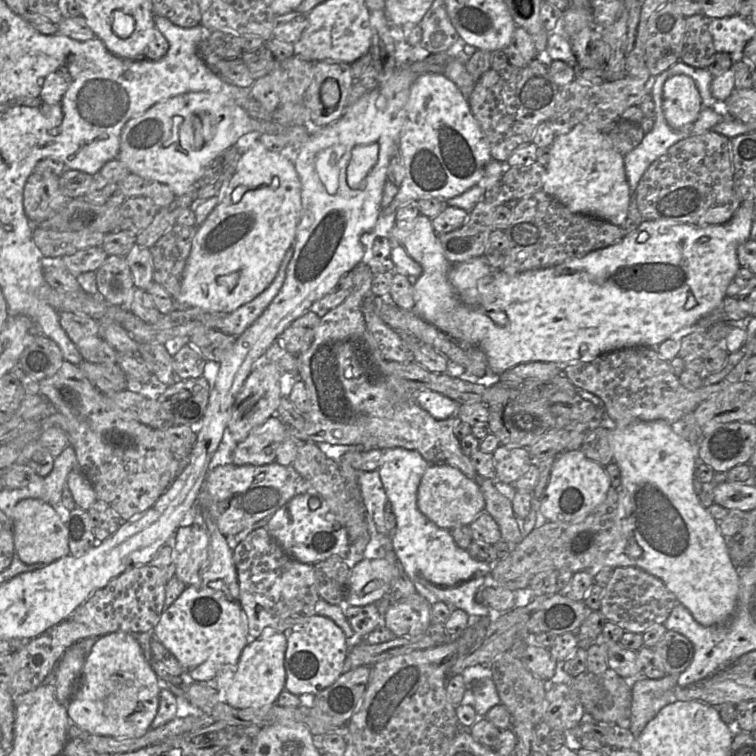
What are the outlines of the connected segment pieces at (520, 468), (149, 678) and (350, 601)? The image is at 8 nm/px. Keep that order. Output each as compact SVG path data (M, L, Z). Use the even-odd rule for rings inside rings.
M500 444L492 454L496 479L507 484L516 481L531 463L527 448L523 446Z
M114 632L97 639L89 652L78 682L77 693L66 704L70 722L93 735L114 738L139 738L150 728L159 707L160 679L146 660L135 636Z
M386 558L363 559L350 571L343 606L366 606L381 600L393 579L393 566Z

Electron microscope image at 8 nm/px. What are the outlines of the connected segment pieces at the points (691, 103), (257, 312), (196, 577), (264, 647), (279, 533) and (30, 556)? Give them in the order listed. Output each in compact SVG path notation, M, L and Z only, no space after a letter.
M685 74L668 78L663 86L663 111L670 127L692 126L703 109L694 80Z
M291 246L279 267L278 273L271 284L258 296L250 302L240 306L238 309L231 313L226 313L220 319L220 324L217 330L237 337L241 335L253 322L265 311L270 305L272 300L279 293L285 277L289 262L294 253L294 248Z
M197 524L181 525L172 544L179 553L175 576L187 586L199 584L209 559L207 533Z
M265 628L261 635L242 650L236 665L223 666L216 675L220 700L236 709L261 708L275 704L285 689L286 632Z
M313 487L307 493L296 495L279 508L270 518L266 529L285 553L301 563L314 565L331 556L345 559L348 554L347 528Z
M23 499L13 509L12 525L15 552L27 565L51 564L70 554L67 528L58 512L38 499Z

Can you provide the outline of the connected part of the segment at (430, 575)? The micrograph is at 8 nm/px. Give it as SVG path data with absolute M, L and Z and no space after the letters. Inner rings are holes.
M395 447L382 451L377 471L395 514L396 528L391 543L405 572L412 582L428 588L450 608L462 609L469 615L488 616L489 606L479 589L486 581L485 575L491 573L492 564L472 558L468 550L455 543L450 530L437 526L417 506L418 488L430 463L416 450Z

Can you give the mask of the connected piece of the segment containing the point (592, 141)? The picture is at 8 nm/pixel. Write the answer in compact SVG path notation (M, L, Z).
M577 124L568 133L555 137L542 190L572 212L594 216L616 226L621 226L628 217L630 189L624 156L606 133L584 124Z

